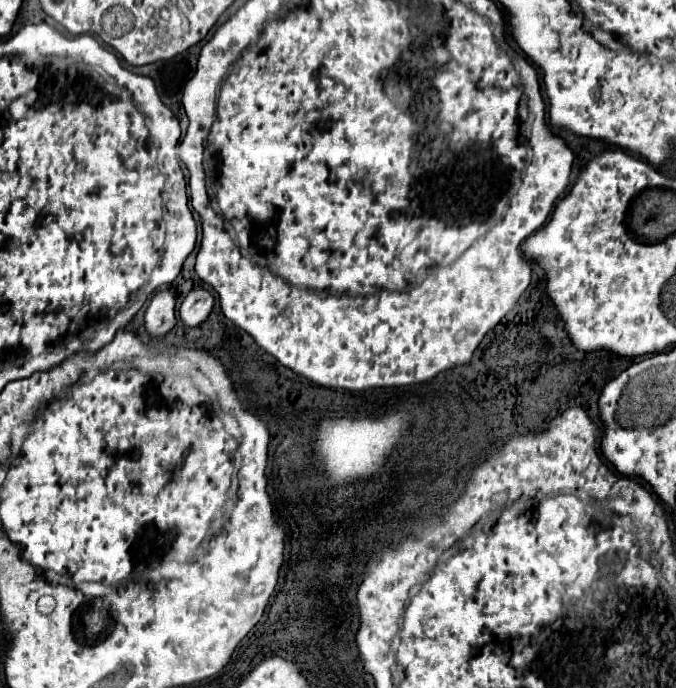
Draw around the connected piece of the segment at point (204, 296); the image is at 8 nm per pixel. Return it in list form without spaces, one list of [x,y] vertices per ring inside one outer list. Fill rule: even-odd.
[[[195,288],[185,296],[185,300],[179,308],[179,316],[187,326],[199,326],[211,314],[213,304],[215,304],[215,298],[209,290]]]

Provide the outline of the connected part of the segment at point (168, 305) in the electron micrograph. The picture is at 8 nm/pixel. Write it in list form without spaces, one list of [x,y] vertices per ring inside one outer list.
[[[161,290],[153,296],[145,310],[145,328],[151,336],[165,336],[175,326],[175,296],[171,290]]]

